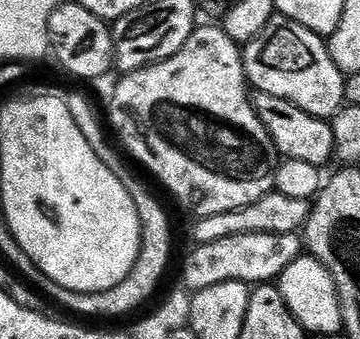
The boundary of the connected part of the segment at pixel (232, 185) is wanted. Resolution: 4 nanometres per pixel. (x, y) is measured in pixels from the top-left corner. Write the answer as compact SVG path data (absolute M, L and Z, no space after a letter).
M198 25L187 44L173 57L157 62L154 66L145 66L141 70L130 70L120 75L121 79L117 82L117 87L113 90L113 99L109 102L109 118L113 121L113 126L117 129L117 134L121 137L121 142L186 206L189 210L194 210L197 216L206 218L215 216L223 212L232 210L242 210L251 204L255 204L265 194L274 193L277 185L277 168L279 165L279 155L277 145L273 143L271 136L260 115L254 99L251 97L251 87L249 79L245 76L245 56L242 47L220 26Z

